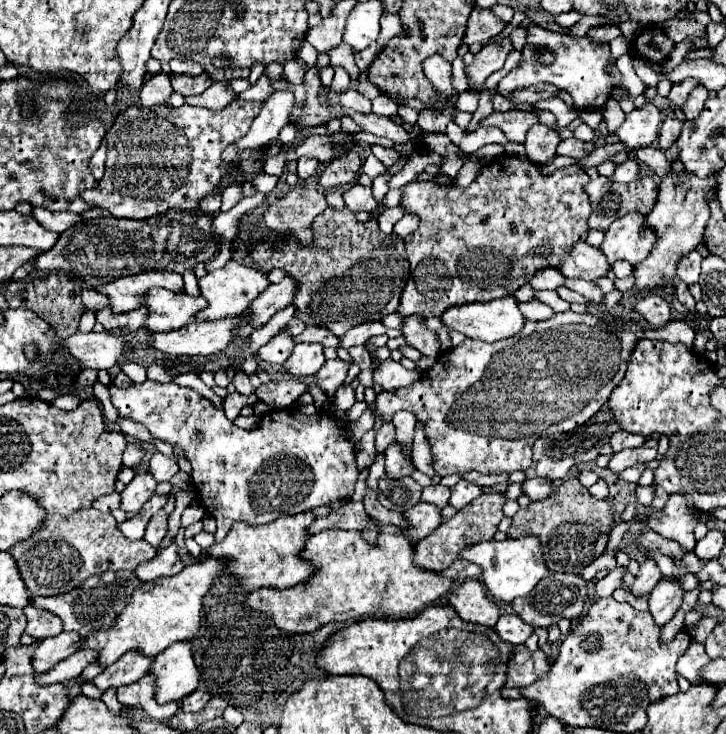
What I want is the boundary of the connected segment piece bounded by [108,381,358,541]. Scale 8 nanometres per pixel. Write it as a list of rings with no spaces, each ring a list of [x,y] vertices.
[[[144,381],[140,385],[130,385],[128,389],[108,387],[112,405],[120,415],[126,415],[138,423],[144,423],[154,439],[176,443],[184,449],[184,457],[192,463],[192,485],[198,491],[198,505],[204,505],[210,515],[218,523],[216,541],[224,539],[234,521],[244,521],[250,525],[272,523],[284,515],[298,515],[312,511],[316,507],[328,505],[336,499],[350,499],[354,493],[354,483],[358,479],[356,455],[354,447],[346,437],[346,429],[342,429],[334,415],[328,411],[320,411],[314,415],[302,415],[300,411],[291,409],[272,410],[264,414],[256,429],[246,431],[232,425],[226,419],[222,407],[216,407],[212,401],[204,399],[200,393],[188,387],[180,387],[172,383],[156,383]]]

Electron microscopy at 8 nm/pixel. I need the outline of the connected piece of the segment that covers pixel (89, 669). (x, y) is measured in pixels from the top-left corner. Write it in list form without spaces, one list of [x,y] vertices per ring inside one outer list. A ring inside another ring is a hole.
[[[93,662],[84,669],[84,671],[81,673],[81,675],[76,678],[76,681],[78,681],[80,683],[84,683],[89,680],[93,680],[94,677],[96,677],[97,675],[102,673],[102,671],[104,671],[104,668],[102,666],[98,665],[97,662]]]

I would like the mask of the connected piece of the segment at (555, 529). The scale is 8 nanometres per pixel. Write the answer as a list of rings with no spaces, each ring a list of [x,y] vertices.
[[[578,477],[564,479],[556,489],[542,501],[530,503],[512,517],[508,529],[510,539],[522,535],[536,535],[542,543],[544,563],[552,573],[580,573],[586,565],[598,559],[608,545],[608,531],[614,527],[614,513],[610,503],[594,499]]]

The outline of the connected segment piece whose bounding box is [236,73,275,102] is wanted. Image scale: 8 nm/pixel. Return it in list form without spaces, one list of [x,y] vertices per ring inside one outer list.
[[[263,73],[259,80],[251,88],[236,97],[248,101],[261,101],[265,102],[273,93],[275,89],[271,86],[270,78]]]

